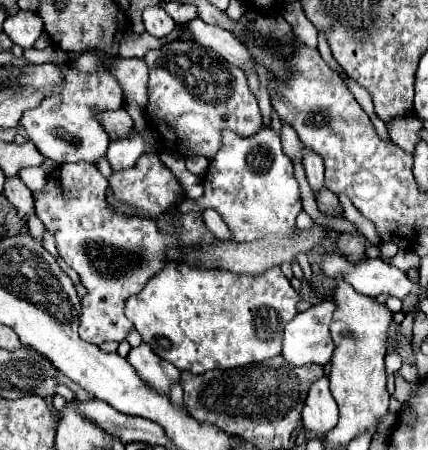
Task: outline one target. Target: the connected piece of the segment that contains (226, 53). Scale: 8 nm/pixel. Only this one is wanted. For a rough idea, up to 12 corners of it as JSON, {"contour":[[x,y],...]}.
{"contour":[[200,17],[184,29],[190,39],[240,69],[254,69],[252,53],[228,31]]}

